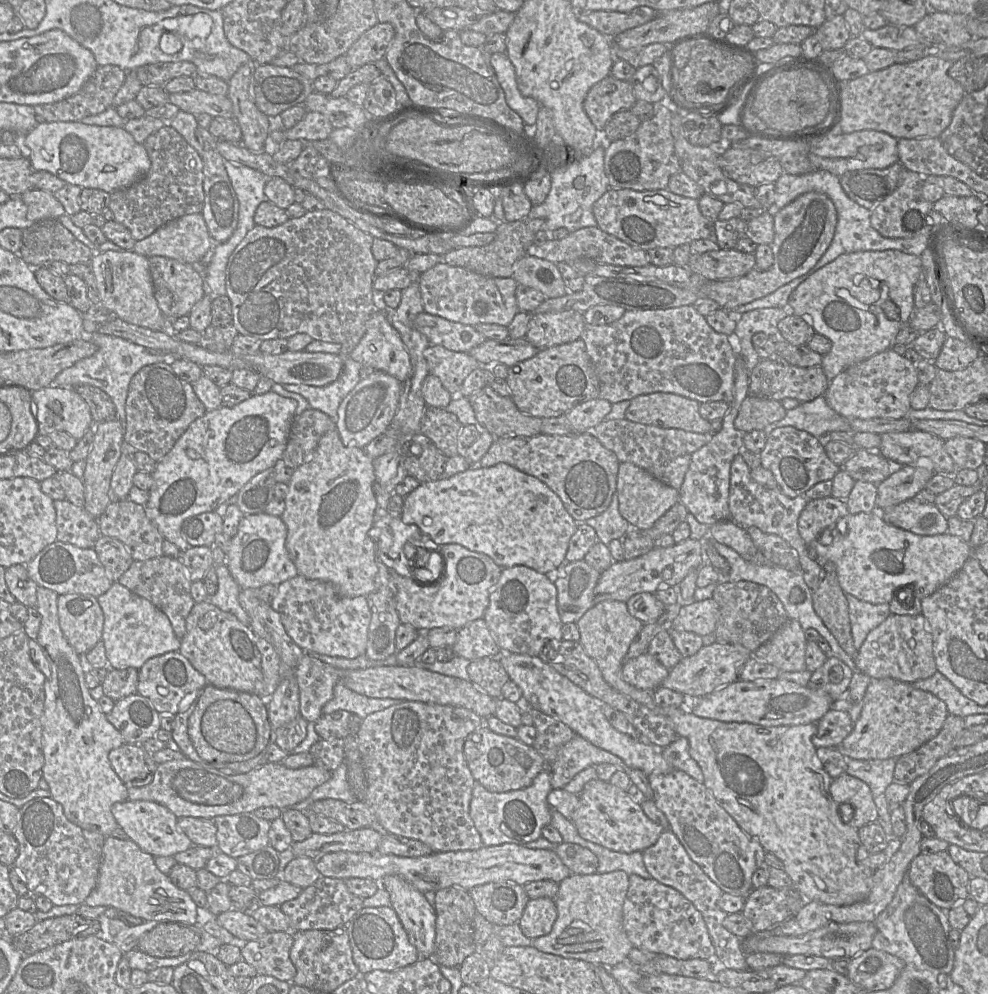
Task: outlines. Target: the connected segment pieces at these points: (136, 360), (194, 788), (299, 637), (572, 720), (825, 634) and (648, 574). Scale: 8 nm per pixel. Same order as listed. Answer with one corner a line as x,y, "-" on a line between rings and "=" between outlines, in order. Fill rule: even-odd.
102,333
87,334
86,337
87,340
92,341
97,346
96,353
63,370
56,376
50,386
74,389
77,386
87,384
101,389
114,403
116,408
116,418
121,421
124,434
126,426
125,405
132,377
146,365
157,362
167,362
170,364
171,359
165,354
151,351
146,347
120,337
=
186,757
158,764
153,780
146,786
128,787
128,800
153,801
168,808
177,818
213,819
222,815
250,813
262,807
292,808
325,783
332,772
311,765
290,769
283,763
266,763
243,774
229,775
217,768
=
299,574
278,585
271,607
279,614
288,635
304,651
312,650
319,654
347,659
365,655
371,621
371,610
366,596
345,597
340,595
331,583
308,579
=
501,651
497,659
506,670
511,681
522,691
533,708
567,725
575,734
594,746
621,758
629,767
641,770
647,777
669,773
674,769
662,756
661,750
646,741
638,741
617,731
602,711
602,702
586,693
567,677
558,673
538,656
=
713,541
713,546
718,554
724,557
730,565
729,574
726,577
722,577
720,582
750,581
768,587
782,602
788,619
798,621
803,630
812,628
818,631
819,634
828,642
832,651
832,656
843,661
852,670
852,672
859,671
856,668
854,659
846,654
836,638
825,626
821,618
816,614
812,604
813,591
811,591
806,585
801,573
792,572
785,568
774,566
766,562
748,561
732,548
716,541
=
688,538
671,547
654,547
649,552
630,560
615,561
600,574
594,588
594,604
602,601
626,603
632,596
648,592
654,593
662,587
677,588
692,570
703,565
702,545
698,540

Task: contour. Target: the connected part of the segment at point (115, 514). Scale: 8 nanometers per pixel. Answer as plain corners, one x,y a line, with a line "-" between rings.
112,500
98,518
102,536
118,539
135,561
163,556
163,541
155,524
147,516
146,508
125,500

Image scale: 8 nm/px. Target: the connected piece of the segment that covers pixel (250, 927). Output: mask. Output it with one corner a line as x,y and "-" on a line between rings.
231,909
217,916
218,924
244,943
258,940
268,931
244,911

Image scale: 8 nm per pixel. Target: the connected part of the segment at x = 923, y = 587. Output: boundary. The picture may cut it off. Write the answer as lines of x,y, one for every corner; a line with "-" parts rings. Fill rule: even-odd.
874,510
871,513
857,513
847,516
847,534
843,535
835,527
831,530
833,541
831,545
823,545
819,539
810,544
811,558
814,558
823,568
826,562
836,566
838,584
846,594
853,595
859,600
872,604
890,603
894,596
900,604
902,598
896,593
902,588
909,588
914,596
921,600
940,587
948,583
963,567
968,558
972,556
972,547
957,536
949,533
925,536
895,527
882,519
882,512

